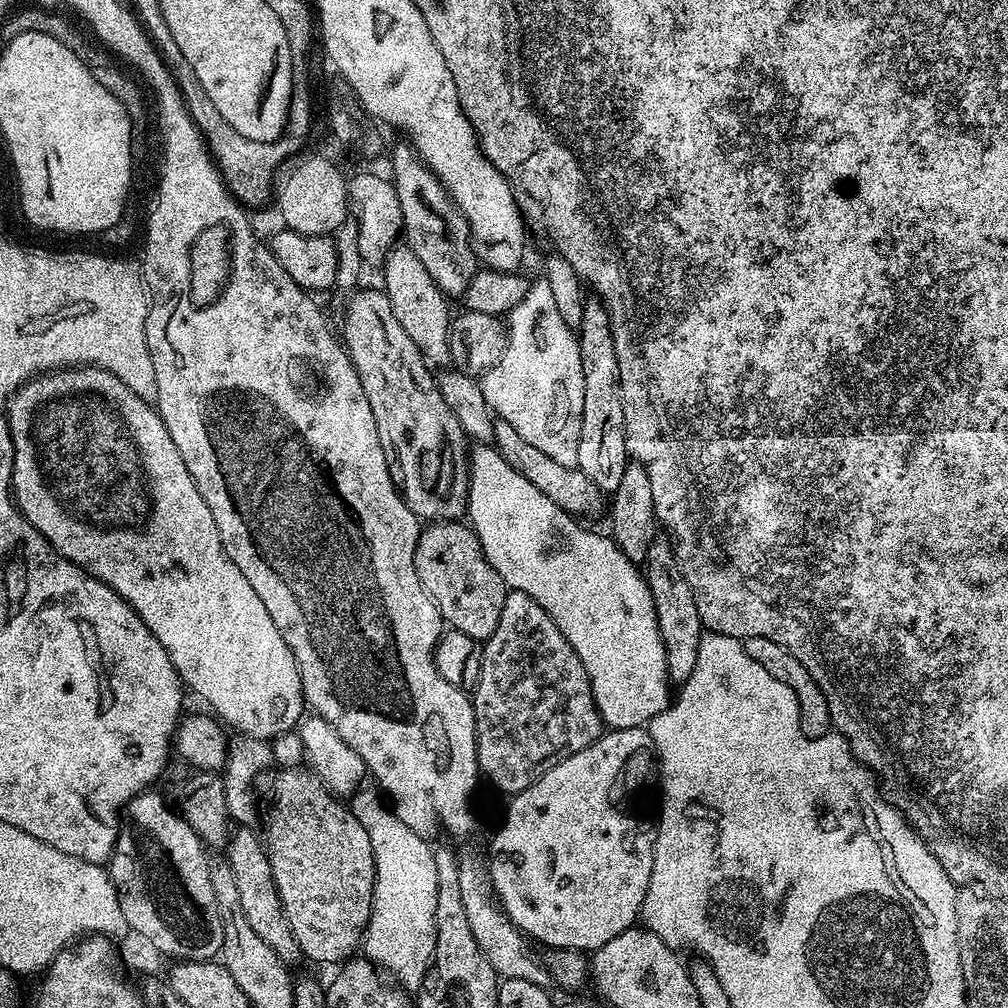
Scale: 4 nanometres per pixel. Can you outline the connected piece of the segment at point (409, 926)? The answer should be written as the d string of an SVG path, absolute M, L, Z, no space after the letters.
M367 790L357 792L350 800L352 812L370 834L376 863L372 913L364 930L362 952L385 973L393 972L405 989L416 990L427 975L435 954L435 908L438 899L435 851L425 837L414 834L414 830L399 820L381 800Z

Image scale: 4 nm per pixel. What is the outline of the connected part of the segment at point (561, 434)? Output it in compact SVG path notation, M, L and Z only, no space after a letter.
M533 279L529 283L526 298L522 298L522 302L518 302L518 306L514 306L514 310L508 313L506 327L508 329L508 345L500 361L493 368L488 369L480 380L482 394L486 398L486 402L492 407L493 413L499 419L510 422L510 426L514 426L514 430L518 430L518 434L522 434L522 438L526 438L526 442L530 442L530 446L538 446L538 450L542 450L542 454L547 454L550 458L554 458L554 462L562 462L562 466L575 468L578 462L578 442L580 441L580 431L582 430L582 398L584 397L582 354L580 353L580 341L577 333L558 314L557 303L554 302L554 297L550 292L550 283L546 279Z

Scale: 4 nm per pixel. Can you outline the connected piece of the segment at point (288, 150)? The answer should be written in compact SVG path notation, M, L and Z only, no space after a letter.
M203 86L200 88L200 96L196 96L196 100L192 100L192 96L183 97L184 104L188 107L188 113L192 115L200 137L203 138L204 144L212 156L212 163L220 169L220 175L229 192L241 205L248 208L260 206L267 200L269 203L274 190L276 170L283 160L291 161L297 154L305 151L304 143L308 140L307 133L301 132L294 136L285 134L280 137L278 142L274 140L254 142L254 138L245 138L243 134L238 134L238 130L234 130L234 126L230 126L230 122L226 122L226 118L222 118L222 114L218 114L214 102L210 102L210 94L206 94Z

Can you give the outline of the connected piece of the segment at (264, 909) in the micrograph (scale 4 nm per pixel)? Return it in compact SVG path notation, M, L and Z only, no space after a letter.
M240 826L229 835L226 841L226 859L233 871L235 885L238 886L238 896L241 898L242 911L250 927L274 950L278 958L285 962L300 960L302 953L294 934L290 930L290 922L286 922L286 914L282 910L280 895L274 882L272 867L268 861L268 849L265 841L256 837L253 827Z

